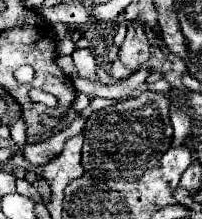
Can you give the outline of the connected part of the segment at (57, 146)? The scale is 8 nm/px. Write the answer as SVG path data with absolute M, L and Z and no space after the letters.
M77 118L71 126L67 126L65 130L52 135L48 139L42 142L35 142L35 144L27 144L25 150L23 150L23 156L31 164L47 164L49 160L53 160L63 150L63 144L71 136L75 136L75 134L79 134L83 130L83 126L85 126L85 120L83 118Z

